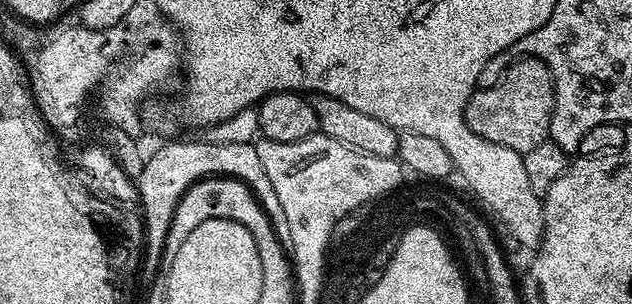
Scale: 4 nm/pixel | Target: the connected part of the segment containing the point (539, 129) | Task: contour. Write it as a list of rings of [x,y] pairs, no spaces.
[[[527,55],[511,60],[504,75],[495,85],[487,89],[481,87],[475,89],[474,94],[468,99],[466,104],[468,127],[476,135],[504,149],[511,149],[525,155],[528,151],[532,151],[532,147],[540,147],[540,143],[544,143],[551,136],[550,124],[554,121],[554,88],[556,89],[556,82],[550,74],[549,64],[543,58]]]

